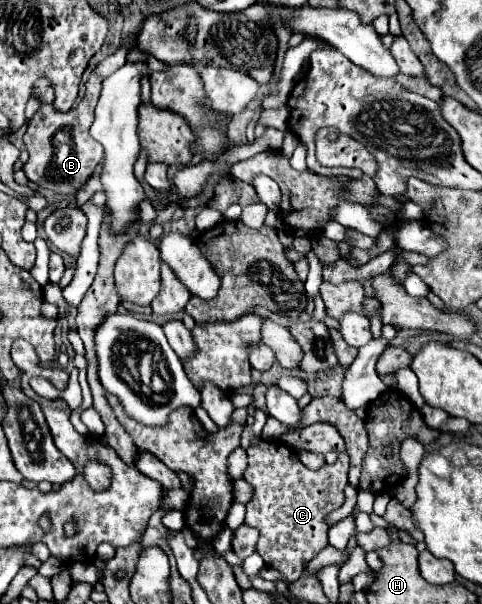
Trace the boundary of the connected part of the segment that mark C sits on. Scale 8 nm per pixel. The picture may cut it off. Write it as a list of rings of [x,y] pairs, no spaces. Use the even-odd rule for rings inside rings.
[[[263,440],[257,446],[249,446],[247,454],[249,466],[243,478],[255,488],[255,494],[247,504],[245,524],[255,526],[261,532],[257,554],[291,584],[305,572],[305,564],[327,546],[327,514],[343,506],[349,456],[341,452],[335,464],[323,464],[319,470],[309,470],[301,464],[297,452],[279,440]]]

